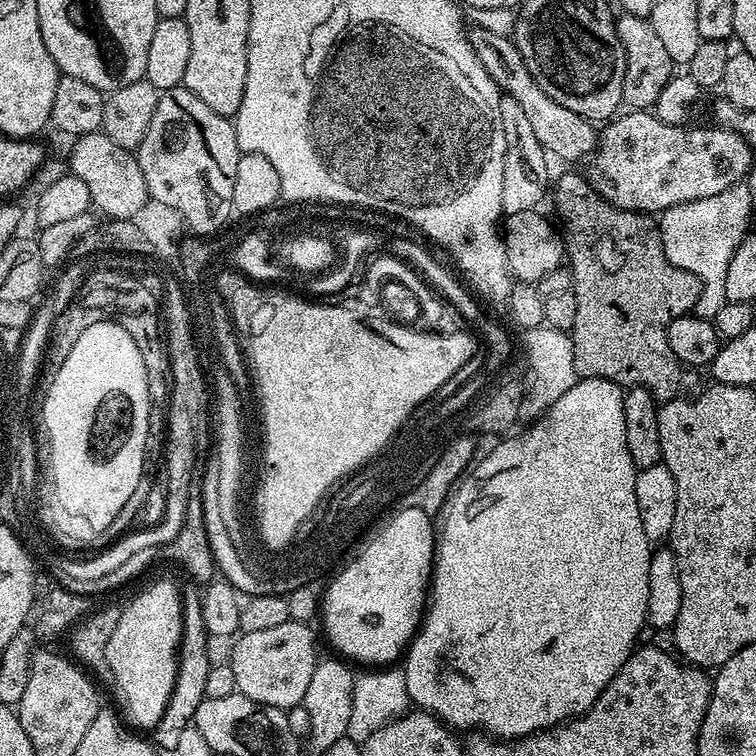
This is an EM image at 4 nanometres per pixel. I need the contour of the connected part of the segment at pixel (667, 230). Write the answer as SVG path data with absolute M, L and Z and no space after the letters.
M737 186L727 188L722 194L714 194L710 198L698 198L694 202L670 206L659 213L658 227L666 258L670 258L674 266L700 279L702 291L694 309L695 315L715 317L718 309L726 303L726 270L730 266L734 250L750 231L748 215L752 212L752 204L754 197L750 195L747 187Z

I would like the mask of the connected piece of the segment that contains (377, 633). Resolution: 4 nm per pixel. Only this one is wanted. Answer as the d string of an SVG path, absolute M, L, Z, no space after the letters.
M410 508L397 520L386 522L384 536L372 536L368 542L352 561L348 560L343 565L342 574L334 578L331 586L323 589L322 620L324 616L324 632L329 642L341 652L337 652L341 657L366 664L362 666L388 666L401 659L426 612L436 551L433 517L417 508Z

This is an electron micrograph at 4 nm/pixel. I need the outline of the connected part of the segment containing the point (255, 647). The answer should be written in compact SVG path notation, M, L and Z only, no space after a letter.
M287 620L282 622L282 626L270 630L243 633L235 641L237 644L233 646L230 657L236 691L259 704L285 710L303 704L306 686L310 686L310 678L314 678L318 663L316 636L312 630L297 620Z

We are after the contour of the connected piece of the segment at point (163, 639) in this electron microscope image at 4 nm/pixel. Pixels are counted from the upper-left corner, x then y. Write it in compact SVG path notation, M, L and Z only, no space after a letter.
M160 580L142 589L128 605L123 605L118 627L106 645L106 662L110 666L111 683L116 683L120 691L119 711L133 729L151 730L158 718L162 718L174 690L181 634L182 606L175 583Z

